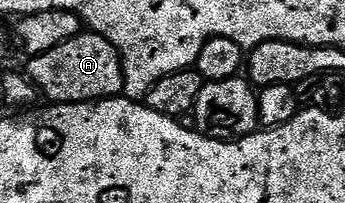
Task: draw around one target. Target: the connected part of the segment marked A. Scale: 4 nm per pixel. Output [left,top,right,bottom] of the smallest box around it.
[28,32,125,104]

